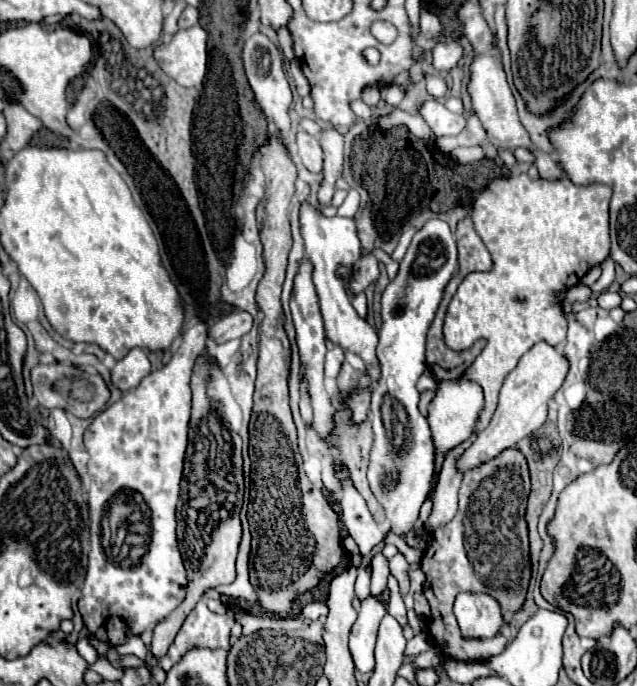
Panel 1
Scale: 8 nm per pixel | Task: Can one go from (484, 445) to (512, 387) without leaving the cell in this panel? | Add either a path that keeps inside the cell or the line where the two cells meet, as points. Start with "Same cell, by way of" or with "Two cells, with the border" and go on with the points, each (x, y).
Same cell, by way of (505, 417)

